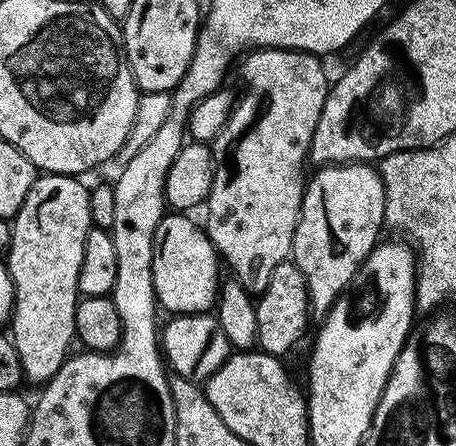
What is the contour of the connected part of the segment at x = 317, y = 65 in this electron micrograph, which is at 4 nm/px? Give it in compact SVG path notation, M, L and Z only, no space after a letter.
M261 49L249 52L243 61L248 94L235 102L226 127L214 142L216 178L206 206L206 232L227 268L229 265L233 275L240 280L241 287L248 293L259 295L270 287L274 271L292 257L300 210L304 207L304 165L309 164L308 152L314 143L314 131L318 131L318 119L322 119L322 111L326 107L330 80L324 70L325 62L310 53Z

